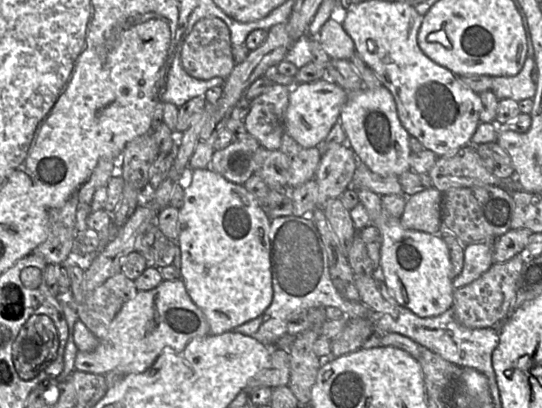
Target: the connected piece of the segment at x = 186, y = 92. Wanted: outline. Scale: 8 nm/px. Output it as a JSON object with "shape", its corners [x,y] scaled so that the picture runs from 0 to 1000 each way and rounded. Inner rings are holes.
{"shape":[[[338,93],[328,103],[321,137],[310,162],[297,245],[315,250],[332,262],[347,245],[376,235],[378,225],[400,208],[411,211],[415,191],[393,189],[371,196],[347,184],[334,157]]]}

